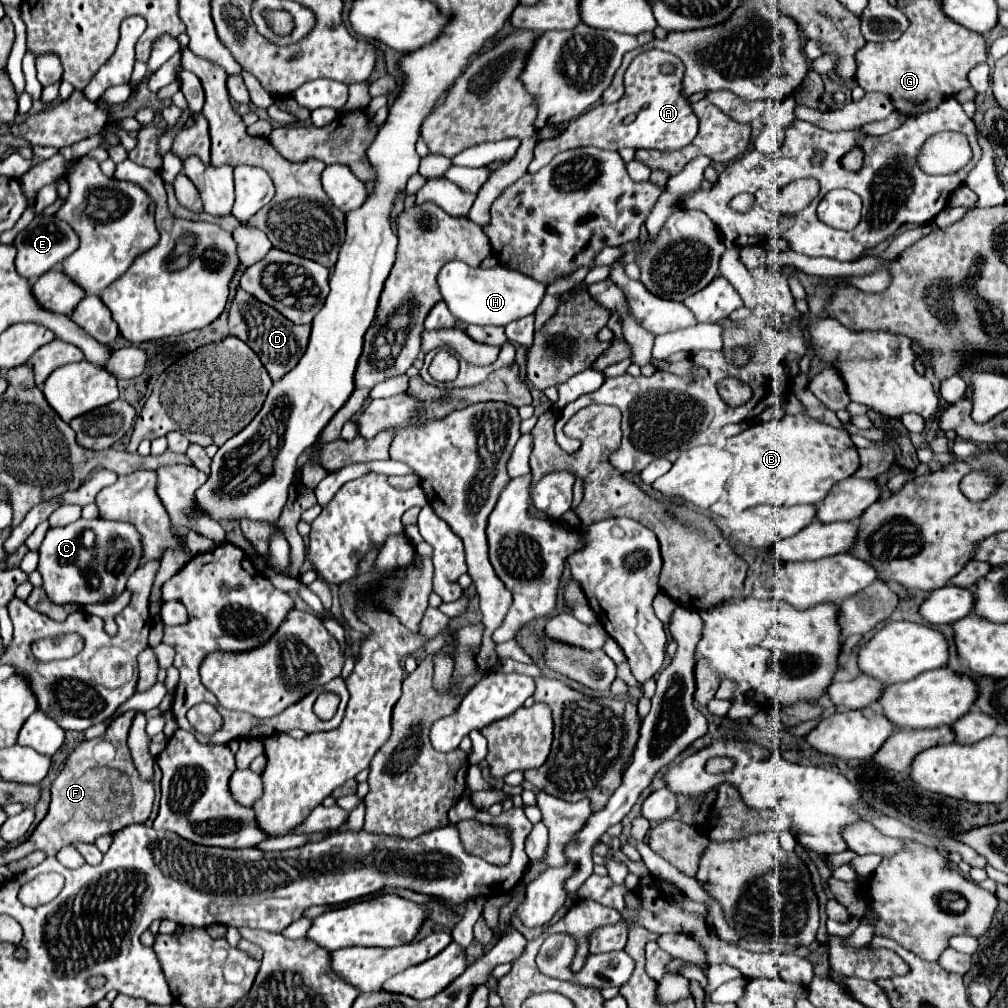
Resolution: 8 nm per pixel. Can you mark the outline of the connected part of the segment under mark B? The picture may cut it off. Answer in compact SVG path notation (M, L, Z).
M785 415L779 421L755 423L743 433L729 437L725 447L739 461L737 473L727 483L727 501L739 511L761 505L759 501L775 505L775 507L793 507L801 503L817 505L827 497L829 489L837 481L851 477L859 469L859 453L857 453L857 447L851 443L849 433L843 429L835 429L831 425L819 423L807 415Z

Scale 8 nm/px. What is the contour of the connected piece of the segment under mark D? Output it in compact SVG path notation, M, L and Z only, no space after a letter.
M241 287L237 289L235 301L231 303L229 329L231 329L231 335L245 341L259 355L263 367L267 369L267 373L271 375L273 381L279 381L285 373L289 373L299 363L299 359L303 357L303 353L307 349L309 333L311 333L311 325L291 323L289 319L279 315L279 311L275 311L273 307L267 307L255 299L251 299L251 295L247 295Z

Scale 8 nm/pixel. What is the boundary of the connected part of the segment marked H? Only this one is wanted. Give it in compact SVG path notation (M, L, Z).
M451 261L439 273L439 289L449 311L459 321L471 325L507 325L515 319L535 315L547 285L501 265L493 269L473 269L463 261Z

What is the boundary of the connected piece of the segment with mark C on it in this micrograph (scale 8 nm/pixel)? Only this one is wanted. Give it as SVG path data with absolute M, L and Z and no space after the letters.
M99 517L77 519L75 523L47 531L37 571L41 573L43 589L53 603L87 605L121 595L129 575L139 565L139 555L139 535L129 523L115 523Z

